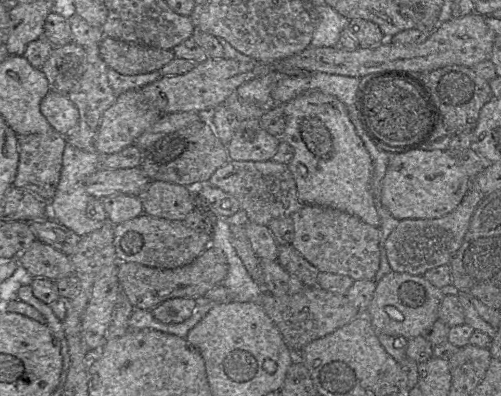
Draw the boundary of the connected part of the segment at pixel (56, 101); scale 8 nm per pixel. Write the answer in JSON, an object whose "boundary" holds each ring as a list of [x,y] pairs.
{"boundary":[[[49,91],[40,103],[40,111],[52,129],[67,136],[78,125],[79,111],[67,95]]]}

